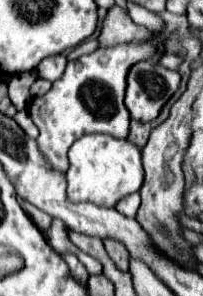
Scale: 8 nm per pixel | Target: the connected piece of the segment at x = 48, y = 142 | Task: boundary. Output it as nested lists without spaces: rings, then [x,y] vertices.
[[[151,36],[147,40],[117,44],[109,48],[97,48],[95,52],[69,62],[65,74],[53,82],[53,88],[43,98],[33,98],[29,104],[29,116],[39,128],[37,148],[51,164],[53,170],[65,172],[67,150],[83,134],[109,134],[113,138],[129,136],[129,112],[123,104],[125,78],[133,64],[153,58],[165,44],[165,36]]]

